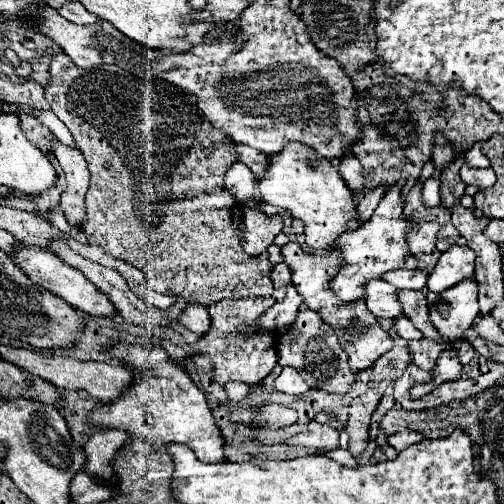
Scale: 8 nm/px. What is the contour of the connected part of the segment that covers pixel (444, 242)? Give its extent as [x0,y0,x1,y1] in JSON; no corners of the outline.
[437,222,459,252]

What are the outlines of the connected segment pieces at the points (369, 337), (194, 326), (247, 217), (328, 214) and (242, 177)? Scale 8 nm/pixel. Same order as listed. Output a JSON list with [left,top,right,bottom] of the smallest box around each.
[[281,242,393,376],[177,304,209,334],[241,206,283,256],[257,142,357,248],[223,164,255,202]]

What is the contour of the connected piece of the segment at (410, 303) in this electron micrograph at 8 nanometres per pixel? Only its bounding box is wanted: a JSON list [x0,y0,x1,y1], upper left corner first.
[399,290,439,340]

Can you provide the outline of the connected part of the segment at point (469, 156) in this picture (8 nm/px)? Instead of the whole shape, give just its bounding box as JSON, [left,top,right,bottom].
[465,144,489,168]

